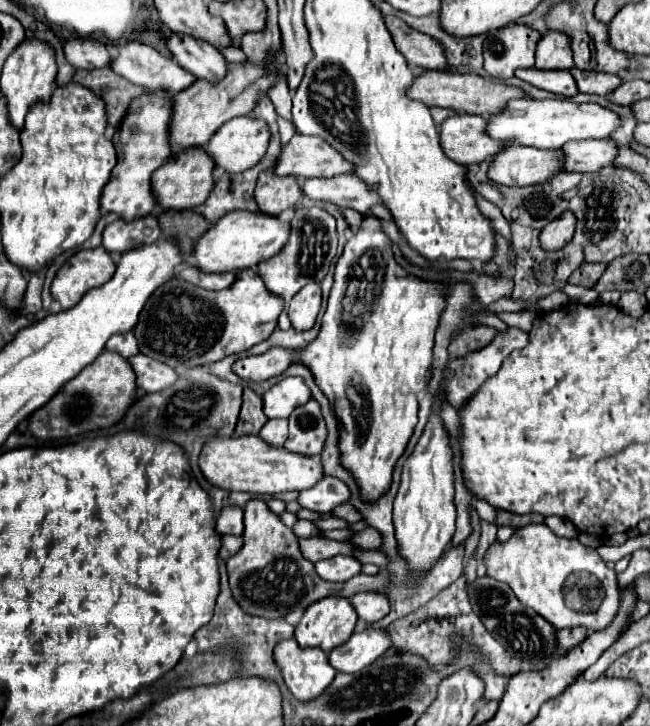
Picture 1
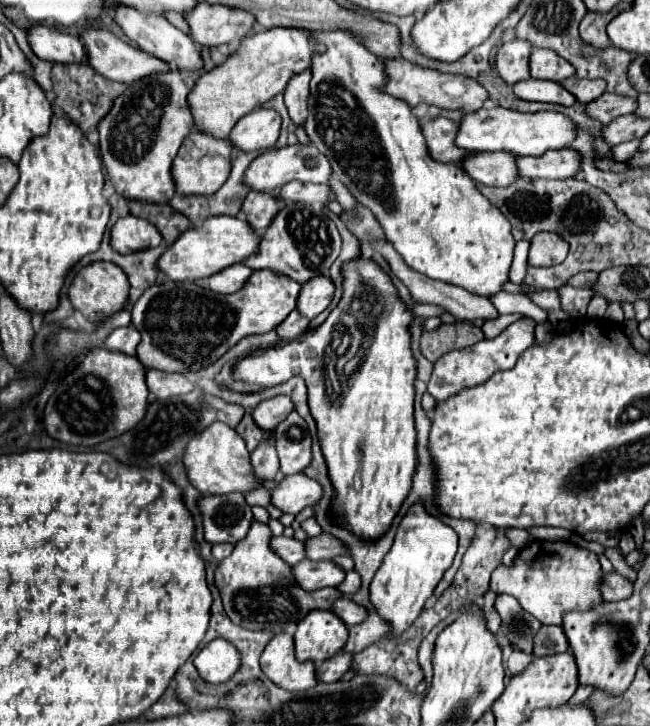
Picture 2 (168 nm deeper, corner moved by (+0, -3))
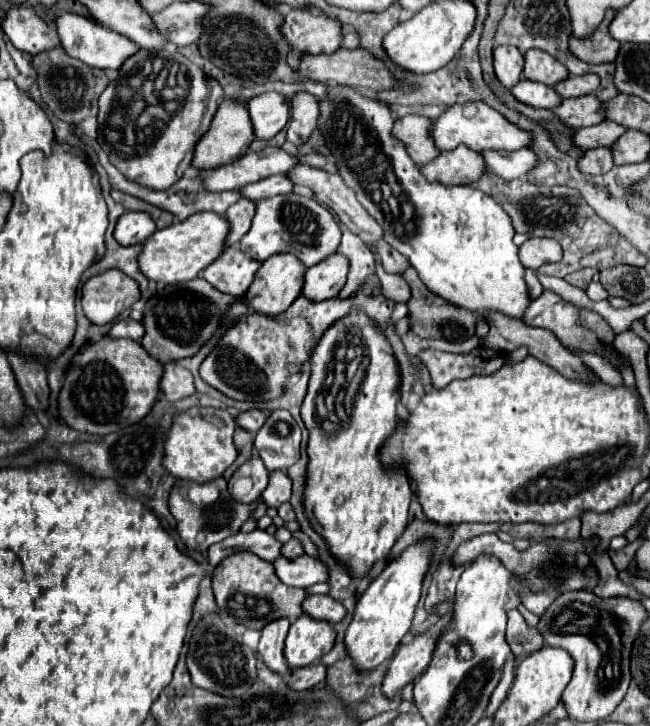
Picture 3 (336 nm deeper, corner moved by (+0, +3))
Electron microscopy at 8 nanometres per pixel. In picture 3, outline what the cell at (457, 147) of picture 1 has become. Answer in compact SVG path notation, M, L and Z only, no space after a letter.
M405 115L395 121L393 135L407 147L407 153L417 165L433 161L439 151L431 141L431 119L419 115Z

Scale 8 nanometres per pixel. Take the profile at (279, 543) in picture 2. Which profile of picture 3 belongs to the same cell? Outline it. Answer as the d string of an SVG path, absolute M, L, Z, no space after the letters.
M255 529L251 533L235 533L223 539L221 543L211 545L207 559L213 567L217 567L225 557L229 557L231 553L239 553L239 551L249 551L261 557L263 561L273 561L281 555L281 543L273 535L261 529Z

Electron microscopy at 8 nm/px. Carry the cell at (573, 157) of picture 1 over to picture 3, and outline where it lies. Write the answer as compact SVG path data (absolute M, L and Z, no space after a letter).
M517 149L517 151L483 151L487 173L493 173L501 179L517 179L525 177L535 165L537 155L531 149Z

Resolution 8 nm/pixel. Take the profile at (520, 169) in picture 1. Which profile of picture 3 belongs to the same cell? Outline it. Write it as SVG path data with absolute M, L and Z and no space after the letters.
M457 147L455 151L443 151L437 159L421 167L423 177L429 181L453 185L469 185L485 173L483 157L469 147Z

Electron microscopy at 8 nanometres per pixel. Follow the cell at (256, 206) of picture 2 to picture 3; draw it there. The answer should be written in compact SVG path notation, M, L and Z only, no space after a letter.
M241 197L237 203L233 203L227 209L225 219L229 221L229 235L225 239L225 247L237 243L247 233L247 229L251 227L253 215L255 215L255 203L245 197Z

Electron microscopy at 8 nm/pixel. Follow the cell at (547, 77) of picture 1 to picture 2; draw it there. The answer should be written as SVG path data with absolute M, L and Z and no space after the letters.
M523 79L513 85L513 91L519 99L527 101L545 101L545 103L559 103L565 107L575 105L575 97L563 89L561 83L557 81L543 81L543 79Z

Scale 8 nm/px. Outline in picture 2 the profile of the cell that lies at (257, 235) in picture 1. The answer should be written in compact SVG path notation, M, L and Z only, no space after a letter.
M215 215L203 221L201 227L187 229L171 249L167 249L157 267L171 279L171 281L185 281L185 279L201 279L219 273L223 267L231 267L235 263L245 261L249 255L259 253L261 235L243 221L243 217L231 215Z

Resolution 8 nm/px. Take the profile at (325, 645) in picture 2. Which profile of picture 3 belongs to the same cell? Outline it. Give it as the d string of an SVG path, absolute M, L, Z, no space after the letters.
M301 615L289 627L283 655L291 669L299 669L317 663L325 653L333 649L333 643L335 631L331 623L315 621L307 615Z

